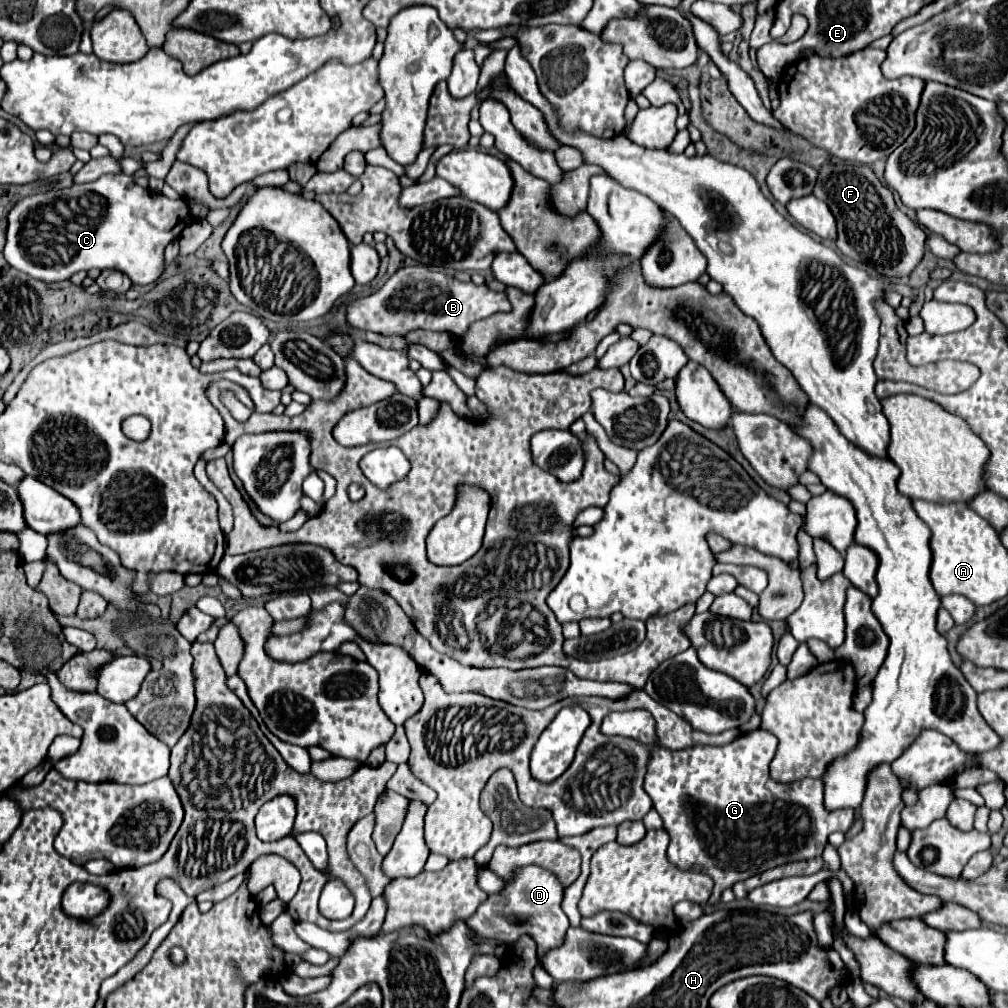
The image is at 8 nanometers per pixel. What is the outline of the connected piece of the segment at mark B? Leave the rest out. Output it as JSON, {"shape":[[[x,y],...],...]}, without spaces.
{"shape":[[[406,266],[390,276],[378,292],[352,300],[346,308],[346,320],[356,330],[382,336],[406,336],[412,330],[434,330],[462,338],[472,322],[510,310],[512,306],[506,292],[494,292],[486,284],[476,286],[472,282],[458,282],[448,274],[432,272],[426,266]]]}

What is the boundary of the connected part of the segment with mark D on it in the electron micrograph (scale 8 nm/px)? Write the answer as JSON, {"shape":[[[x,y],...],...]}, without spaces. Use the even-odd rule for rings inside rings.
{"shape":[[[524,866],[504,882],[504,888],[498,894],[490,894],[478,906],[478,910],[468,918],[468,926],[482,938],[494,938],[508,944],[514,944],[520,936],[530,936],[538,944],[538,954],[544,954],[562,942],[562,934],[566,934],[570,926],[568,916],[560,906],[562,898],[564,888],[550,870],[540,866]]]}

